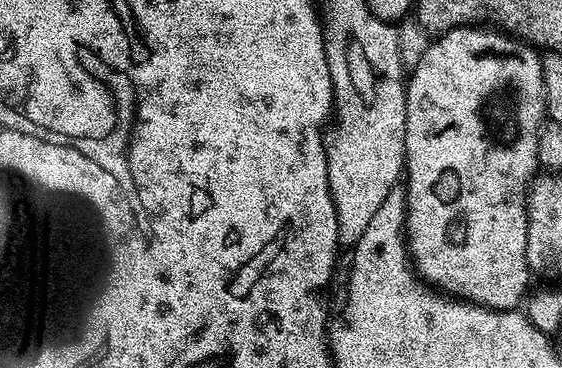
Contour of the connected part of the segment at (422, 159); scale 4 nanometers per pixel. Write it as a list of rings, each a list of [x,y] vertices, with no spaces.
[[[467,26],[443,32],[441,36],[431,39],[428,50],[424,50],[424,58],[420,58],[415,68],[409,69],[406,82],[406,170],[404,173],[406,246],[410,250],[410,258],[418,275],[437,291],[471,304],[481,304],[483,308],[514,310],[523,303],[531,287],[530,280],[532,281],[532,273],[526,261],[528,242],[526,194],[530,191],[530,185],[540,168],[538,132],[546,119],[542,56],[539,49],[497,27]]]

